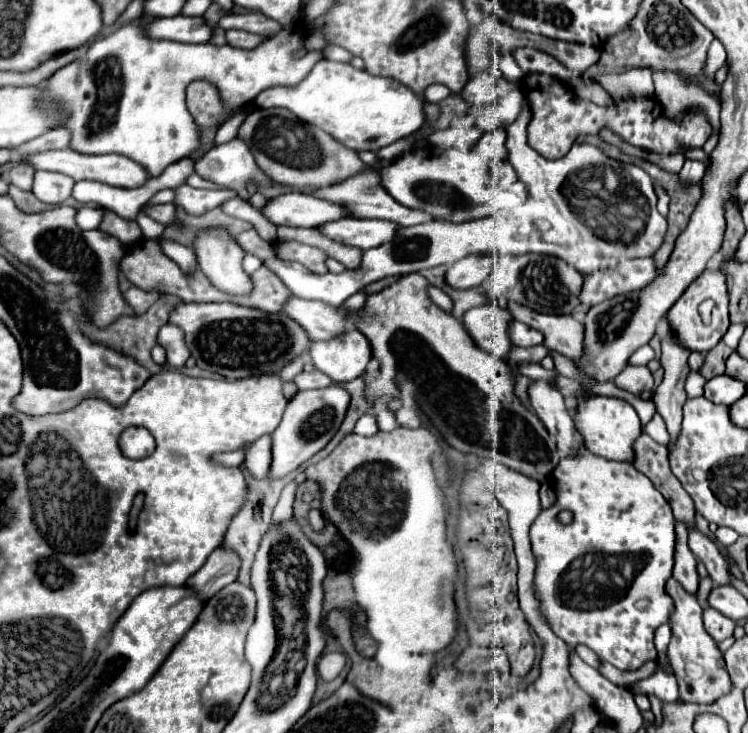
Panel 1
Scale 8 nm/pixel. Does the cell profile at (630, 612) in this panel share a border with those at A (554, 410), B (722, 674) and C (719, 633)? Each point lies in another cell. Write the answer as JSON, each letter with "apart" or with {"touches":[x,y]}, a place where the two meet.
{"A":{"touches":[572,455]},"B":{"touches":[671,598]},"C":"apart"}

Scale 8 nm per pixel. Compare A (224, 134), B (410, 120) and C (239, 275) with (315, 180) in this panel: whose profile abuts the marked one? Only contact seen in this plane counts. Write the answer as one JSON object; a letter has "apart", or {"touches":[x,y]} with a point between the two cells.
{"A":{"touches":[238,129]},"B":{"touches":[311,123]},"C":"apart"}

